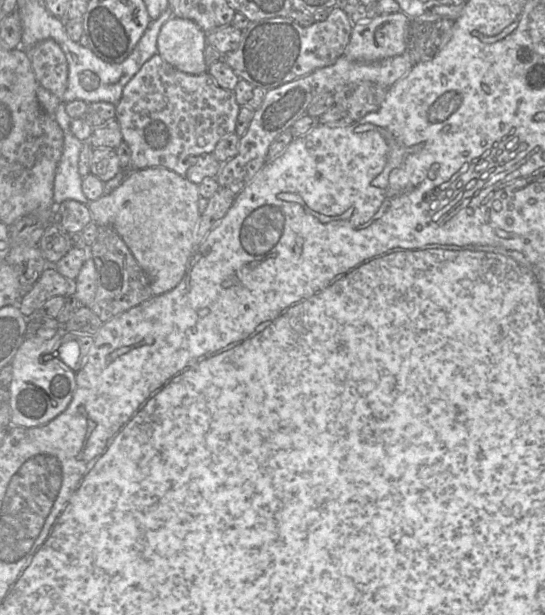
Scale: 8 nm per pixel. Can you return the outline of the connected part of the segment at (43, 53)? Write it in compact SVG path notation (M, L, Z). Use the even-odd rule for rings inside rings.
M47 39L26 49L25 52L39 85L62 102L68 84L68 64L59 44Z

